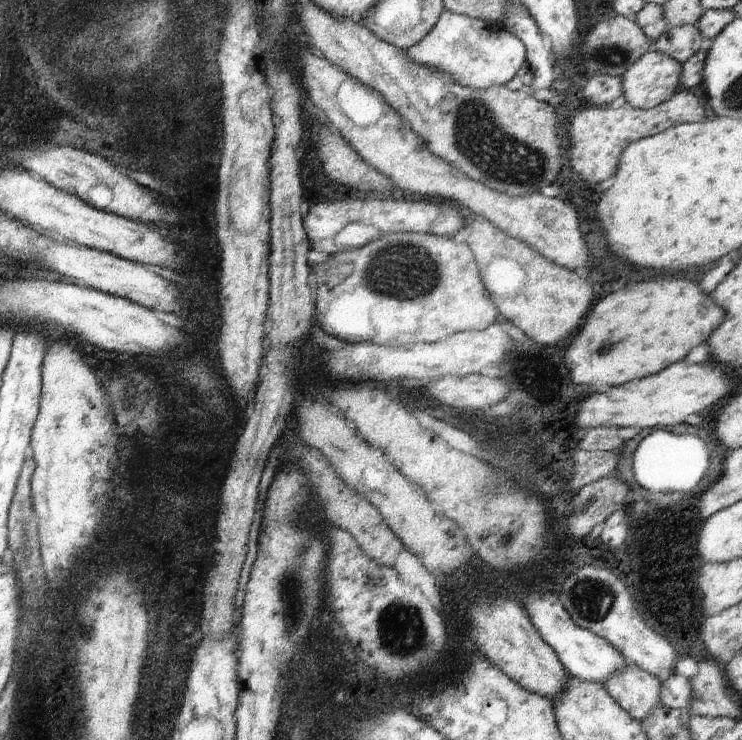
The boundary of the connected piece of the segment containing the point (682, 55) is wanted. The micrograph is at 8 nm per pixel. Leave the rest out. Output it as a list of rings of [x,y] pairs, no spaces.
[[[694,25],[668,26],[668,30],[652,44],[652,49],[672,57],[681,65],[699,50],[707,50],[711,40],[704,38]]]

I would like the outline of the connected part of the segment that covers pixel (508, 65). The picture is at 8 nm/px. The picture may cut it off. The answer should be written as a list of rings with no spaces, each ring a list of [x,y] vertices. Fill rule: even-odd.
[[[444,9],[432,30],[418,44],[405,50],[405,55],[419,65],[438,69],[448,73],[451,79],[466,88],[485,89],[491,86],[506,85],[521,69],[525,60],[526,49],[524,43],[509,33],[501,23],[492,23],[473,19],[466,15],[459,15]]]

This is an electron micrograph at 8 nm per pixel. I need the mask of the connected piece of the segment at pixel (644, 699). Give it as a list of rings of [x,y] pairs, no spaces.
[[[632,663],[612,672],[603,685],[608,694],[637,721],[646,718],[654,707],[660,705],[661,680]]]

